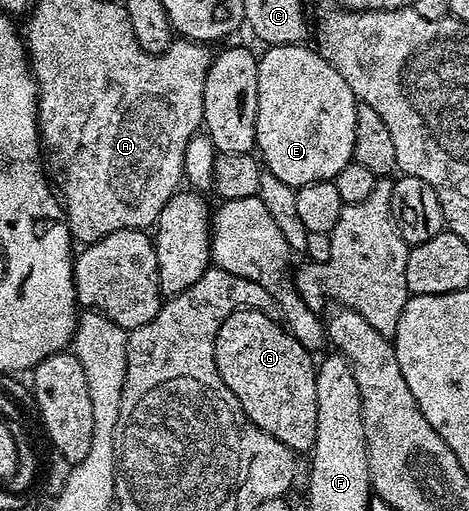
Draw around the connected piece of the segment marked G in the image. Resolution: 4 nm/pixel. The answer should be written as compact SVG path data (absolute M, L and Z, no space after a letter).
M241 308L228 316L223 326L219 326L219 334L215 338L215 366L227 390L231 390L235 398L239 398L239 406L243 406L247 418L251 418L251 422L255 422L259 430L271 434L271 438L279 438L279 442L283 442L283 446L287 446L295 454L308 453L312 449L317 421L317 364L311 353L296 341L289 329L259 310Z

